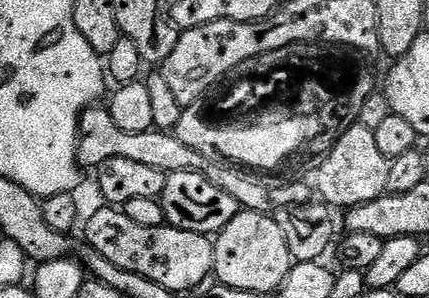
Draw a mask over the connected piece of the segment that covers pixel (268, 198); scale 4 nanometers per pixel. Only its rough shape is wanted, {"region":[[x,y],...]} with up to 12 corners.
{"region":[[110,108],[79,118],[79,164],[124,157],[165,174],[197,171],[244,210],[308,204],[303,181],[266,185],[167,131],[121,131]]}

